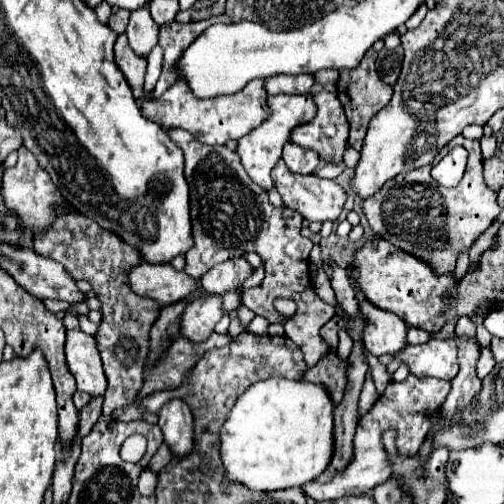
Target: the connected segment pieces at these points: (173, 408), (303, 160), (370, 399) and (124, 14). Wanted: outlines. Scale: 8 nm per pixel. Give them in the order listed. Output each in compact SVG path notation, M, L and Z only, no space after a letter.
M173 399L159 411L159 427L165 435L165 443L171 449L171 455L187 455L191 451L193 435L193 415L183 403L183 399Z
M287 143L283 147L283 161L293 173L313 173L315 167L319 165L319 155L311 149L299 147L297 143Z
M367 373L365 376L365 381L360 393L359 397L359 413L361 415L365 415L368 410L372 408L374 403L376 402L376 398L378 394L377 391L375 390L375 385L372 379L372 376L370 373Z
M119 9L109 18L108 25L118 34L125 33L129 22L130 12L125 9Z

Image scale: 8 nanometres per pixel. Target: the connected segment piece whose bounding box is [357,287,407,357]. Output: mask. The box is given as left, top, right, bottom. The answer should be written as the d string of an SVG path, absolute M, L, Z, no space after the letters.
M357 287L357 299L359 299L359 307L363 311L363 319L365 319L365 329L363 329L363 341L365 347L371 355L379 357L383 353L397 353L399 349L403 349L405 345L405 331L407 331L407 323L403 319L399 319L399 315L395 313L387 313L379 307L375 307L373 303L367 303L367 299L363 299L363 293Z

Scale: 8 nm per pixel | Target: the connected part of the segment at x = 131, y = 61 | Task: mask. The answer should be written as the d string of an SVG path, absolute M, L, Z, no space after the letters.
M119 35L117 43L115 43L115 63L123 71L127 83L131 85L133 95L137 99L141 99L143 97L143 77L145 77L147 61L131 51L125 35Z

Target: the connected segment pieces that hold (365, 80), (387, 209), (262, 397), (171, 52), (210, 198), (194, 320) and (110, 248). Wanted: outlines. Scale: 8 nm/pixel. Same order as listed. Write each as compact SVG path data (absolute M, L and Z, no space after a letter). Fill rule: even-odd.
M371 49L367 51L367 55L361 59L361 65L355 69L355 71L339 71L341 73L341 79L337 83L337 95L343 103L343 109L345 109L345 115L347 115L347 121L351 125L351 135L349 135L349 143L361 151L361 143L363 143L363 137L365 137L365 131L367 131L367 123L371 121L373 115L377 115L389 101L391 101L391 95L393 95L393 87L383 83L375 71L375 59L377 59L377 53Z
M458 135L445 145L427 167L413 169L409 173L397 175L395 179L389 179L373 197L363 201L361 207L377 235L397 245L399 249L429 261L439 275L455 269L459 251L469 249L471 243L491 225L491 221L501 211L497 205L497 193L491 191L483 181L483 157L479 141L465 139L463 135ZM455 145L461 145L469 151L469 161L461 183L453 189L447 189L439 183L433 183L431 170Z
M271 377L251 385L231 409L227 423L221 429L221 459L231 481L243 483L255 491L275 491L275 489L289 489L301 487L329 467L333 451L335 451L335 437L333 437L333 411L335 403L331 395L327 395L327 387L319 383L307 381L293 381L285 377Z
M217 15L197 23L169 23L159 29L159 45L163 47L163 69L153 91L155 97L163 95L167 87L171 87L171 83L179 79L179 59L183 51L213 23L231 23L231 19L227 15Z
M161 127L185 153L185 179L191 189L191 221L193 221L193 239L195 245L187 253L185 273L201 283L201 277L215 267L215 263L241 257L249 251L255 251L263 259L265 279L259 287L245 289L243 303L257 315L269 319L269 323L279 321L279 311L275 311L275 299L285 297L297 303L295 315L283 319L285 335L299 345L303 351L305 363L313 367L321 355L329 351L329 345L323 343L319 329L335 315L333 307L323 303L315 293L313 279L309 273L309 251L313 247L311 239L301 235L303 217L291 209L275 209L269 203L267 191L249 179L243 171L239 155L227 149L225 145L203 145L183 129L165 129Z
M219 295L201 297L187 305L181 317L181 335L191 341L205 341L219 319L223 317L223 303L219 303Z
M69 211L61 215L53 227L33 241L33 249L65 267L65 271L75 281L87 281L93 287L93 293L101 301L101 323L99 331L95 333L97 349L103 359L103 369L107 375L107 391L103 413L111 413L115 409L127 407L137 403L139 391L143 387L143 369L145 369L145 355L149 349L149 329L159 315L159 305L147 297L135 295L127 287L127 267L141 263L139 253L123 243L111 231L101 229L95 221L85 217L79 211Z

